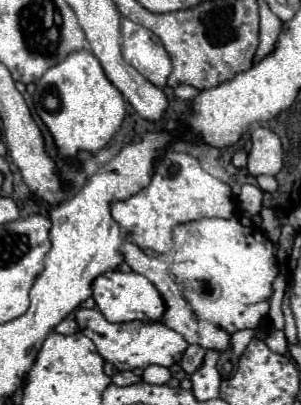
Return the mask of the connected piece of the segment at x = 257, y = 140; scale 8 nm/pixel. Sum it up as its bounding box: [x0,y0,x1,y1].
[248,127,282,175]

